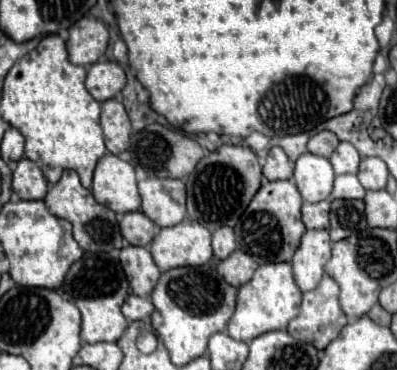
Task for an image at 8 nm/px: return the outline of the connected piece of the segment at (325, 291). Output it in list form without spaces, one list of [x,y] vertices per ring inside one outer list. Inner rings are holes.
[[[325,274],[315,290],[303,292],[299,316],[289,322],[287,332],[297,340],[307,340],[317,350],[325,350],[345,324],[347,316],[339,306],[339,286]]]

